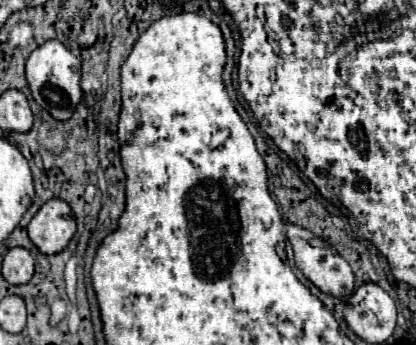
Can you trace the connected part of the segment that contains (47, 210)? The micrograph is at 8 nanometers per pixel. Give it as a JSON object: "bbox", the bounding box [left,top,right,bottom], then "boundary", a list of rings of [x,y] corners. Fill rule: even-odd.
{"bbox":[28,200,76,254],"boundary":[[[48,200],[28,224],[28,236],[42,254],[62,252],[76,234],[76,218],[64,200]]]}

